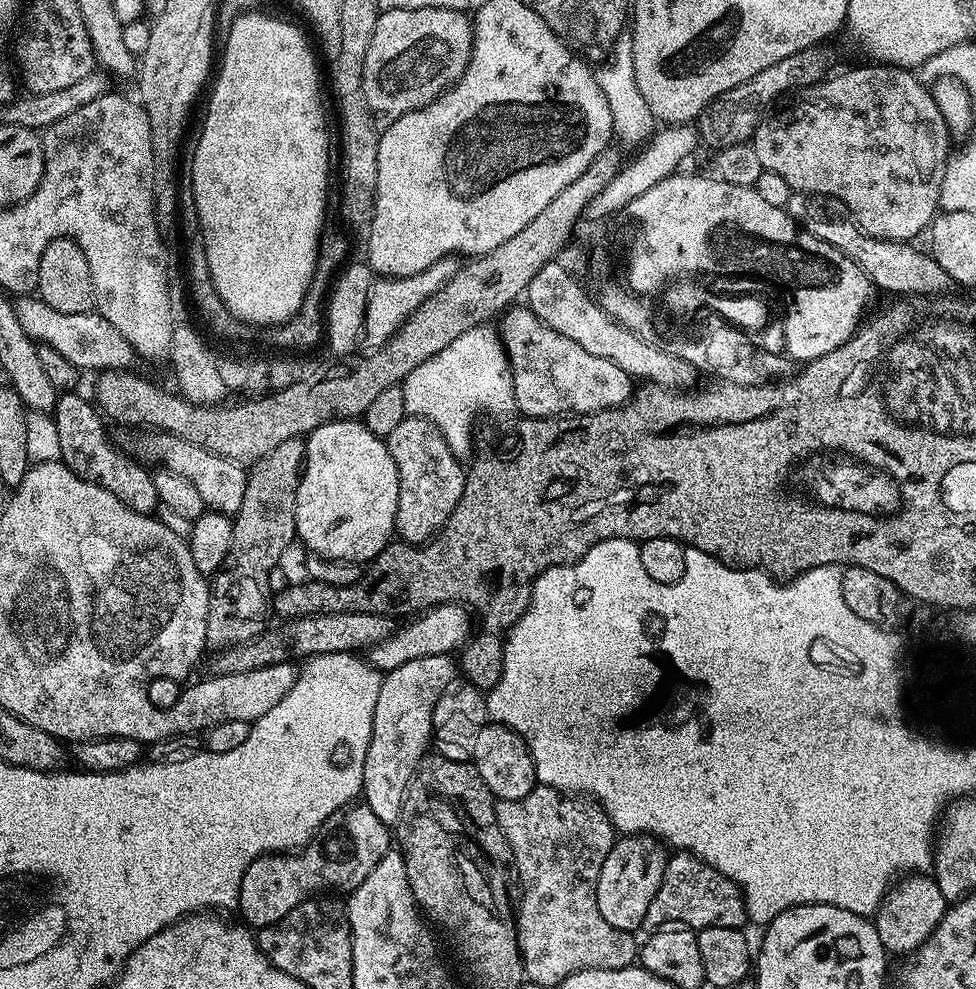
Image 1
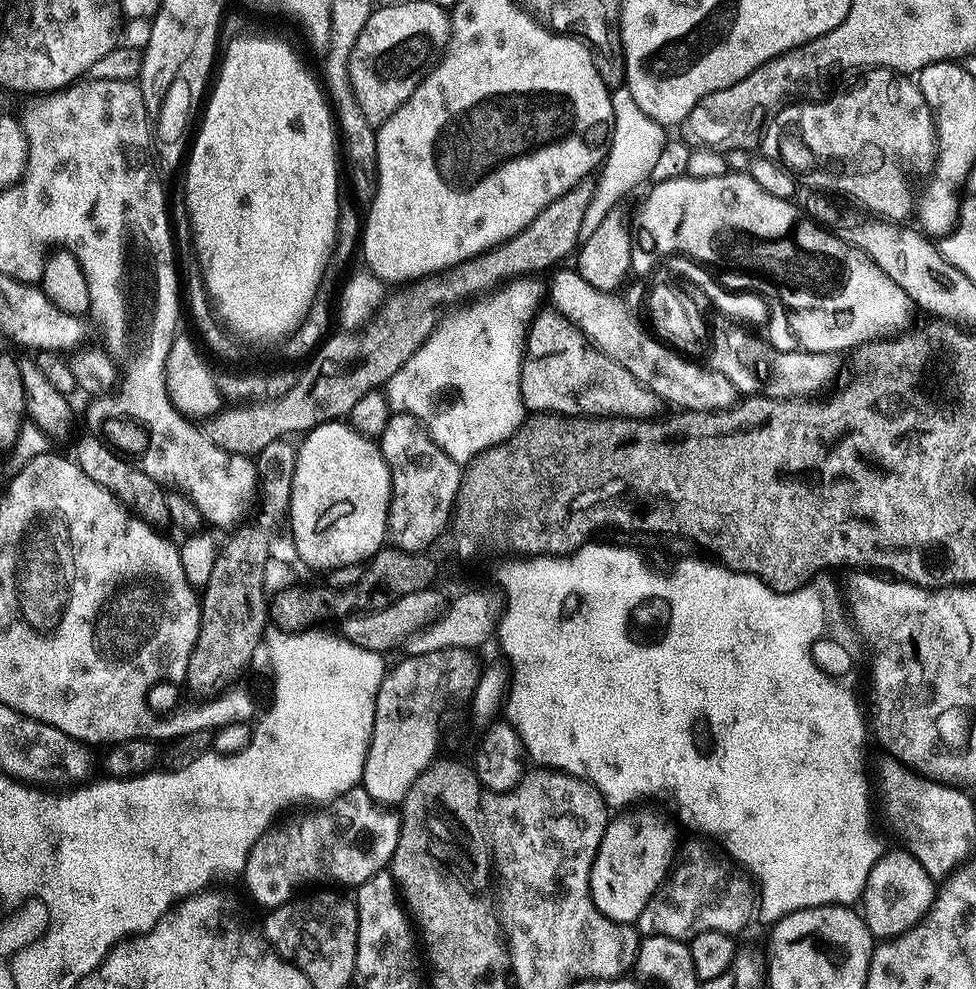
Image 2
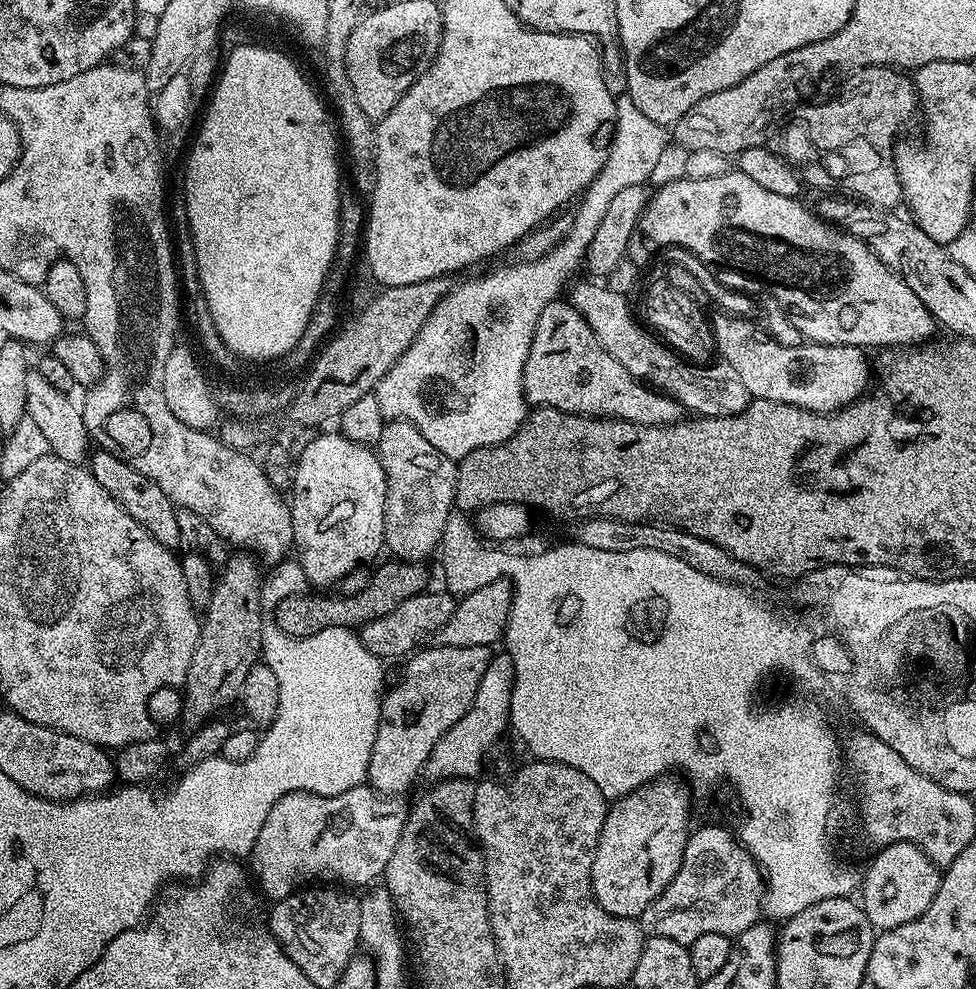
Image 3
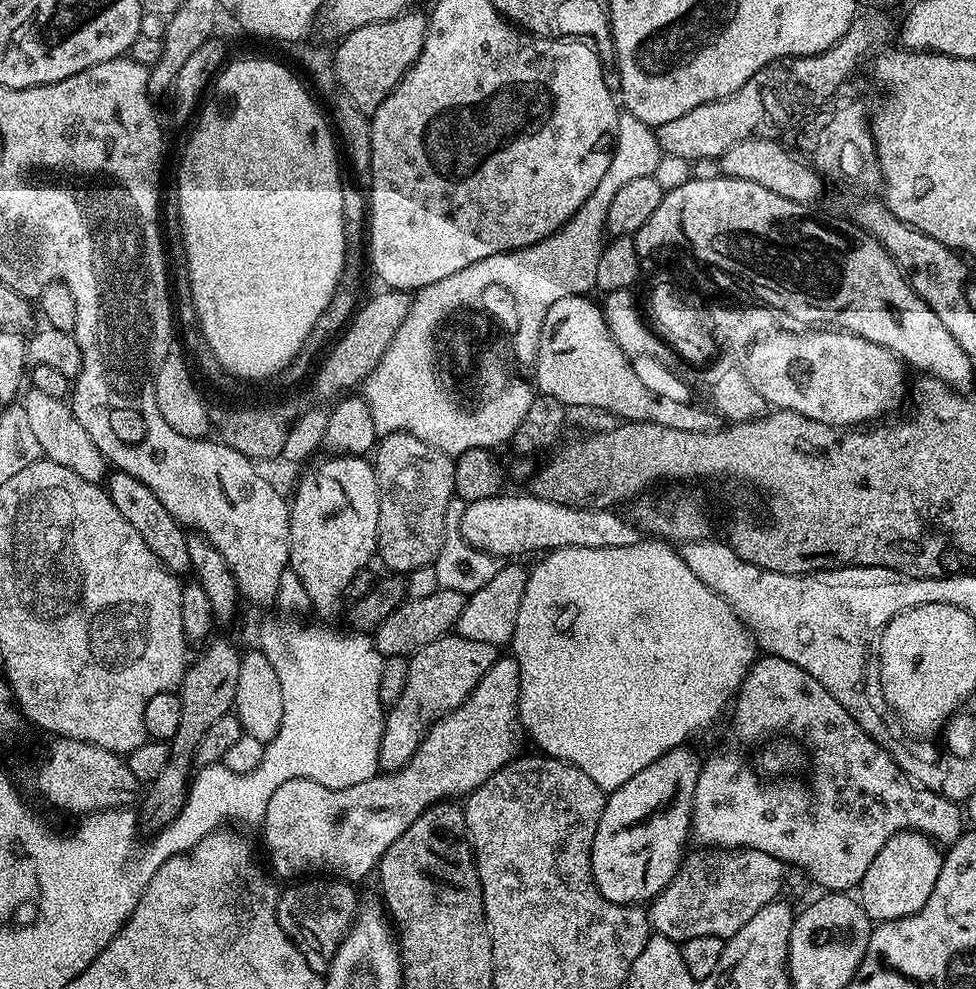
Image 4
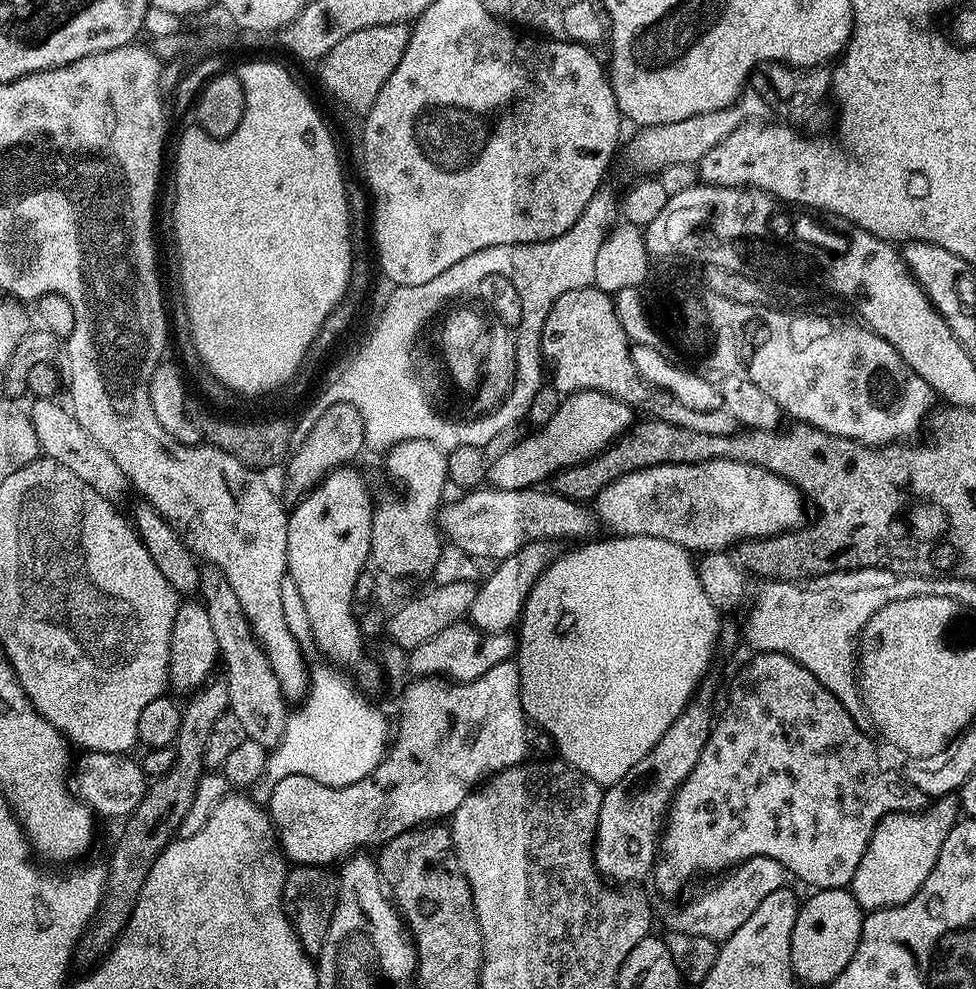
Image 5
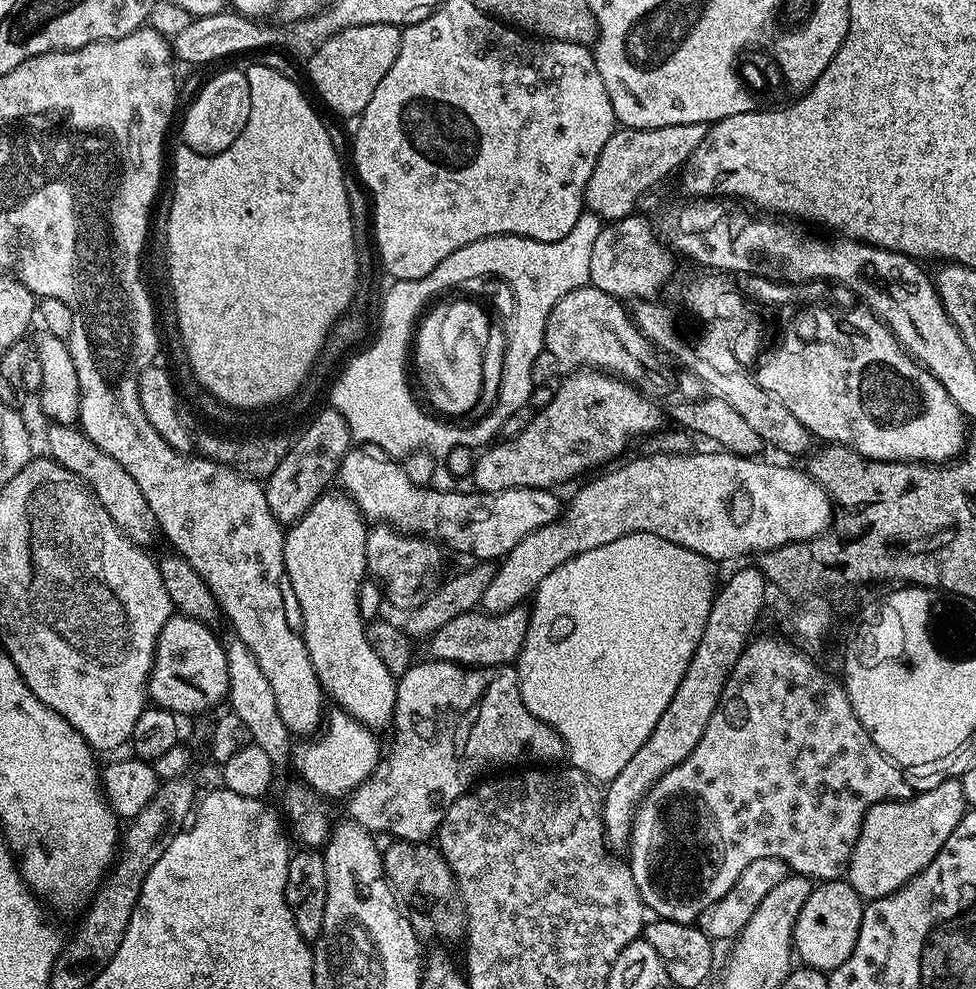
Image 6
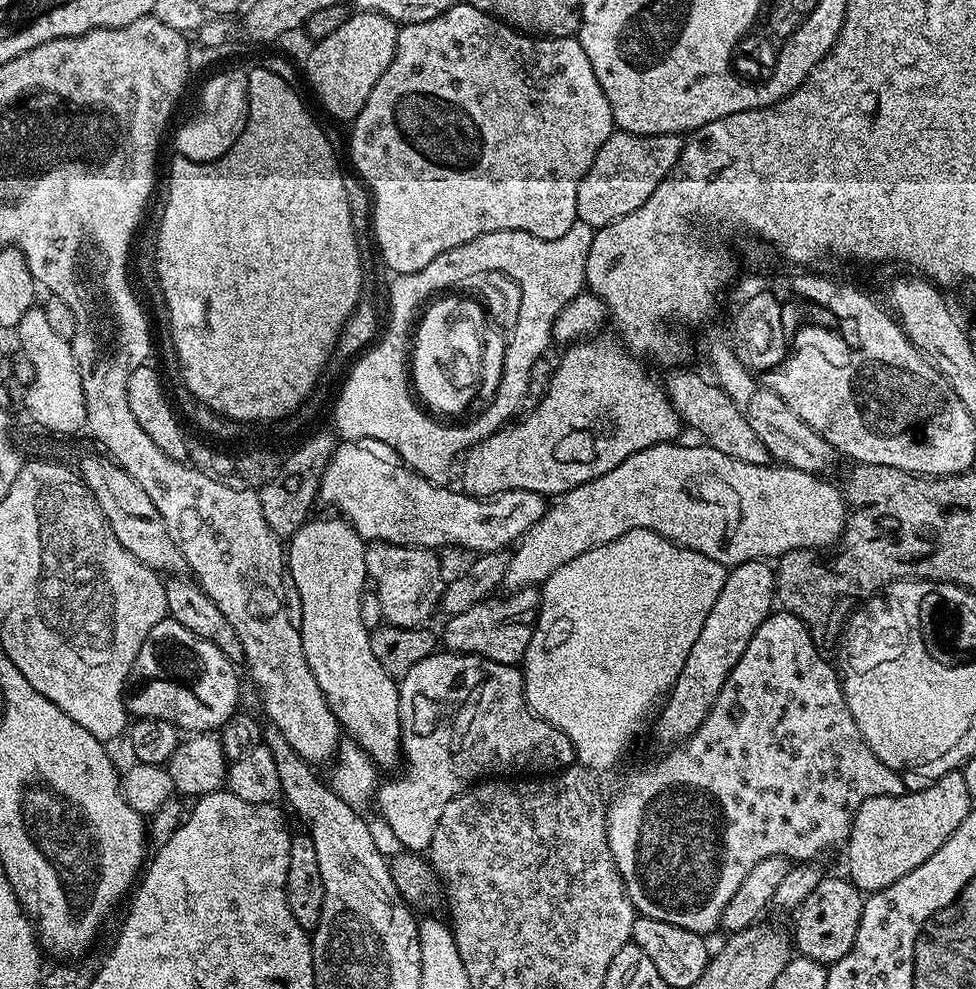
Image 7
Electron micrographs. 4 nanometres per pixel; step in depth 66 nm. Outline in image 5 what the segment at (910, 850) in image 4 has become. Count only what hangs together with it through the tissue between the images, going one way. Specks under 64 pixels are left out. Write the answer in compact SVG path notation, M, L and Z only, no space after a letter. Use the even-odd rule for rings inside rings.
M955 795L933 799L927 807L919 812L892 812L889 816L882 817L876 824L874 834L858 862L858 870L854 870L854 878L850 885L851 894L859 902L861 909L893 908L899 904L910 902L910 898L914 898L914 894L918 894L922 882L926 882L926 878L930 878L930 870L934 870L934 866L938 862L938 854L946 842L948 832L957 823L958 800Z

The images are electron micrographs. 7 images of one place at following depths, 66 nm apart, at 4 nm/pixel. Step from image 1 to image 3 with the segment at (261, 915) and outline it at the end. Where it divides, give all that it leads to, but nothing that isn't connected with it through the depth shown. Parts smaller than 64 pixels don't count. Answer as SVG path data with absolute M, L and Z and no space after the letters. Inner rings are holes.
M371 786L351 788L333 796L291 792L278 798L270 814L266 814L266 822L262 822L262 830L258 830L258 838L250 853L250 872L254 877L255 887L265 897L268 895L269 901L275 902L297 891L302 884L300 879L304 879L304 882L335 882L340 886L368 886L379 881L390 862L390 854L394 854L394 846L402 834L404 819L408 817L408 808L400 800L402 799L378 792Z

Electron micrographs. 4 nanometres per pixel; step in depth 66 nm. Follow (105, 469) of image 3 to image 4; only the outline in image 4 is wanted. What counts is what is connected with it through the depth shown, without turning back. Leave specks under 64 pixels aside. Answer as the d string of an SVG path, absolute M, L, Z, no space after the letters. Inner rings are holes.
M112 470L106 477L106 491L114 506L118 506L118 514L122 514L122 518L126 518L126 522L130 522L130 526L134 526L138 534L142 534L142 542L150 546L154 558L162 562L167 572L181 574L180 572L187 573L191 569L188 532L172 517L170 510L166 510L162 502L158 502L158 497L154 495L154 490L150 490L150 486L138 482L138 478L130 474Z

